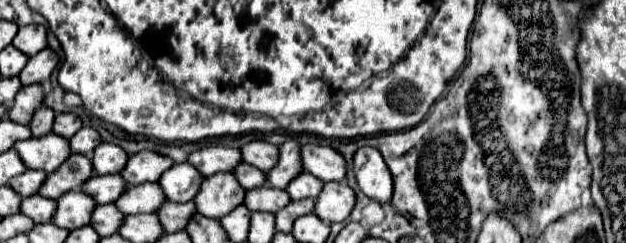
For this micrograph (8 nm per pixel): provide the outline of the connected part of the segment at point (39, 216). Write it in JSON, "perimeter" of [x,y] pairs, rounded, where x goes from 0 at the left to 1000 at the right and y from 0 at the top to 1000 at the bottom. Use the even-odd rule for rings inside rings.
{"perimeter":[[[54,802],[54,811],[42,811],[35,827],[35,877],[45,885],[54,918],[80,918],[89,868],[89,827],[86,819],[73,819],[67,802]]]}

